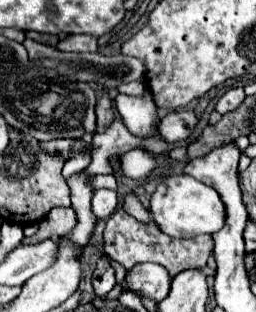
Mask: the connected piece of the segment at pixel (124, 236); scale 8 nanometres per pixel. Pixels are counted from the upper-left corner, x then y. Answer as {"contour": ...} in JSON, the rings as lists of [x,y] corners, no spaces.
{"contour":[[[117,209],[105,225],[103,231],[103,249],[109,257],[113,257],[115,261],[119,261],[127,271],[137,265],[137,263],[159,263],[169,271],[171,277],[179,272],[191,269],[191,267],[205,267],[209,255],[213,253],[213,239],[207,235],[199,235],[199,237],[191,237],[191,239],[175,239],[165,235],[155,221],[149,223],[141,223],[135,217],[131,217],[129,213],[125,213],[123,209]]]}

